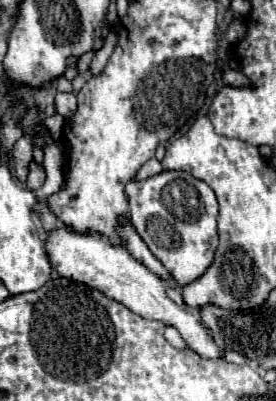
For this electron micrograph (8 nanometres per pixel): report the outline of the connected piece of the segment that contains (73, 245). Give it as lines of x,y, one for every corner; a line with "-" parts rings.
55,228
47,232
45,238
45,252
49,256
51,266
59,272
59,276
73,280
77,284
91,286
99,292
103,292
107,298
113,298
121,304
125,304
129,310
135,314
149,318
149,320
159,320
165,326
177,328
181,338
185,340
187,348
197,352
201,358
207,360
219,360
223,358
223,350
211,340
211,332
207,332
207,326
203,320
199,320
199,314
177,306
165,292
165,284
159,276
155,276
145,264
135,260
125,248
113,248
109,240
97,238
91,234
75,234
65,228

